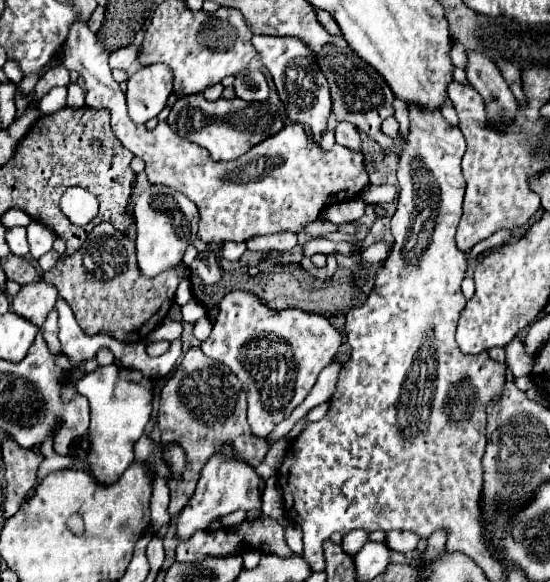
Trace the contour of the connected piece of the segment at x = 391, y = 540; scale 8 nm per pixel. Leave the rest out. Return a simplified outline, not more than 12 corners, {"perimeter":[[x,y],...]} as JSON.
{"perimeter":[[388,531],[384,543],[392,551],[408,553],[422,539],[406,531]]}

